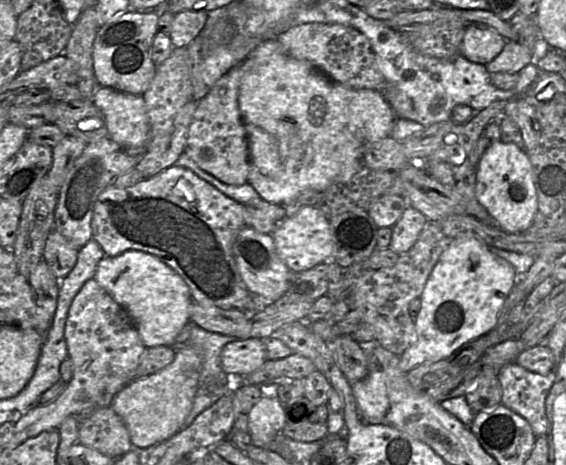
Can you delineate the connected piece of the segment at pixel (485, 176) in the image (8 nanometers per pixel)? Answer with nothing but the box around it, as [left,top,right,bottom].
[476,141,538,233]

